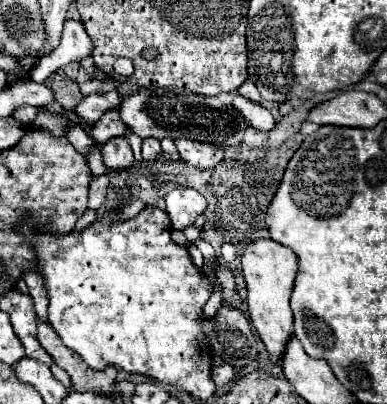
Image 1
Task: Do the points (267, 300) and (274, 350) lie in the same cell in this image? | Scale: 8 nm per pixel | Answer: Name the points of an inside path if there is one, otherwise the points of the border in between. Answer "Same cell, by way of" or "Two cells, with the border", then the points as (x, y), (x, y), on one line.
Same cell, by way of (272, 325)

